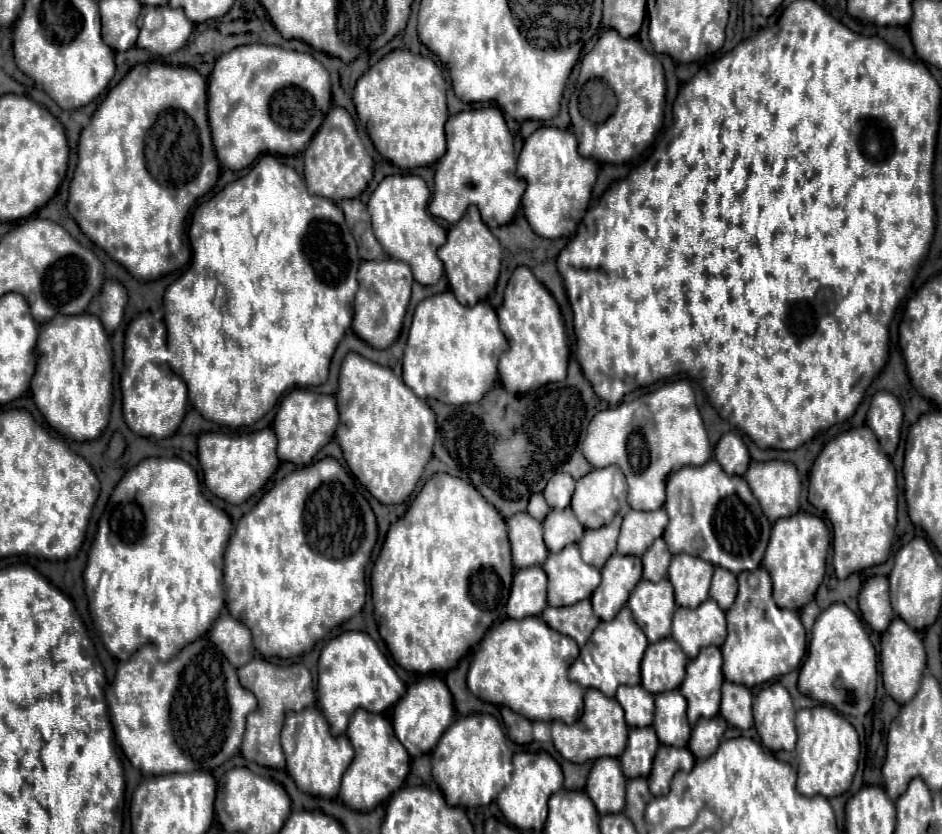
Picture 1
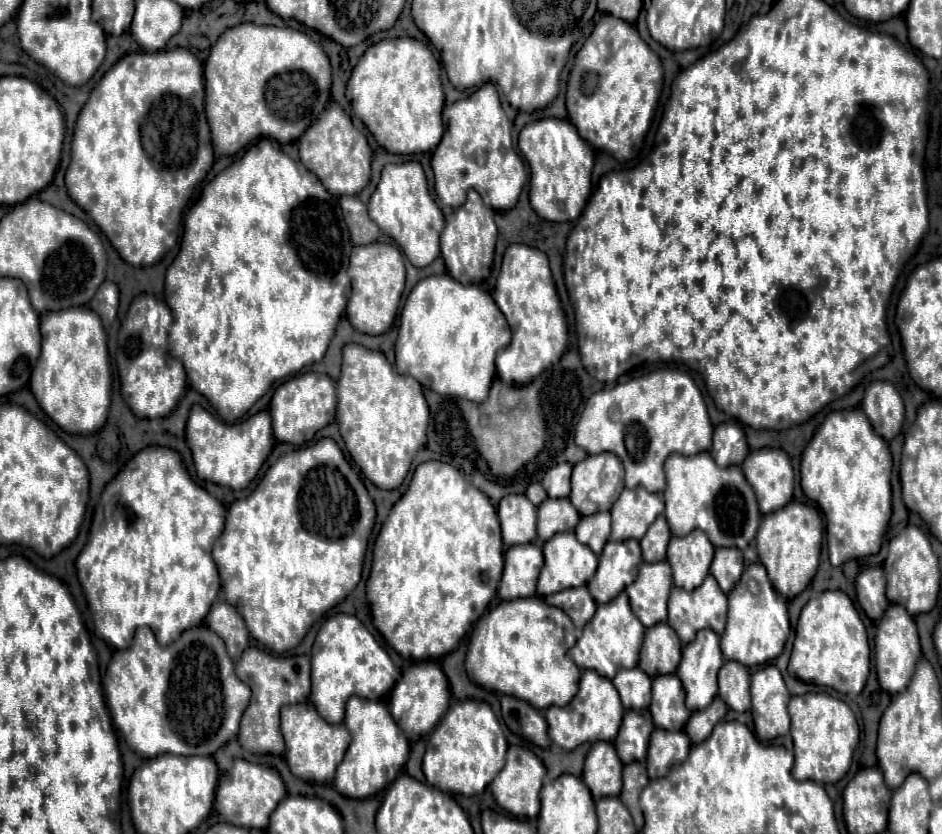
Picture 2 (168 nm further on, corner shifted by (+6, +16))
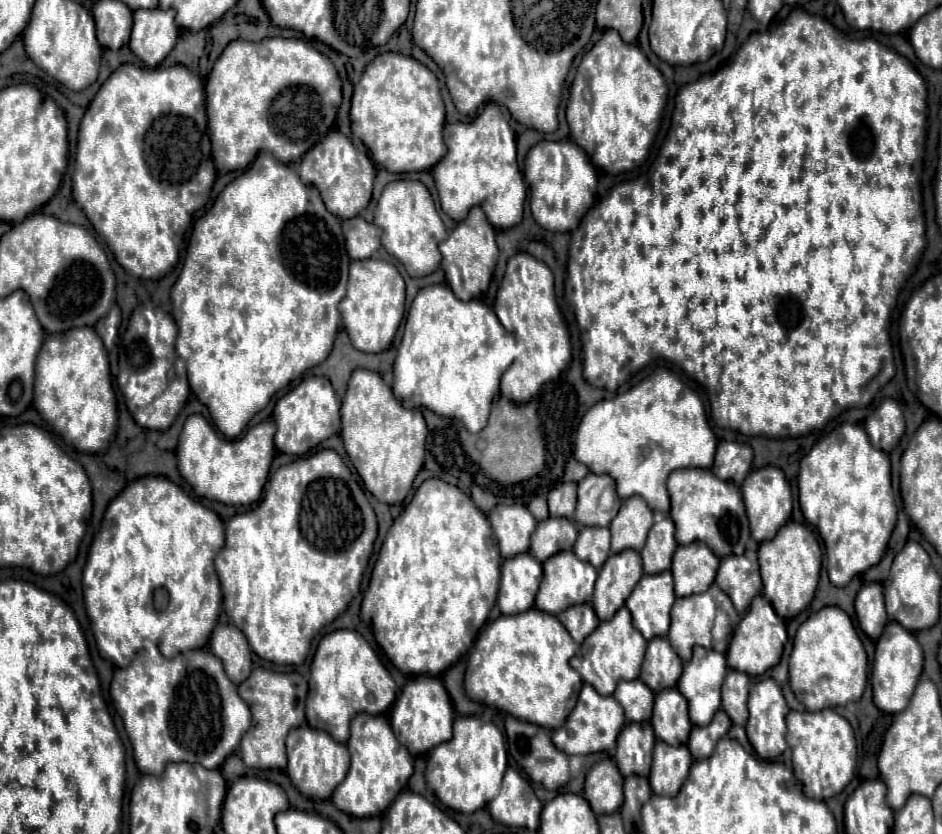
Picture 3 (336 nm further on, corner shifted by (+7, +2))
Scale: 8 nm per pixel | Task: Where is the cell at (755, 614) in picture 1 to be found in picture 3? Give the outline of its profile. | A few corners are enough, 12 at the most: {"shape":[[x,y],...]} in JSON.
{"shape":[[764,596],[732,636],[732,670],[760,676],[778,664],[786,622]]}

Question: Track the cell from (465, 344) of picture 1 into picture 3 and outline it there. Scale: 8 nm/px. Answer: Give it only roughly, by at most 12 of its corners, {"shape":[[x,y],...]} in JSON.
{"shape":[[448,284],[418,292],[394,360],[406,408],[486,426],[516,340]]}

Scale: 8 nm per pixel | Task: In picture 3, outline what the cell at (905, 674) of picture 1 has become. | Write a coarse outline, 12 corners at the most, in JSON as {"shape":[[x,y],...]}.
{"shape":[[888,622],[872,662],[874,704],[902,712],[922,674],[922,646]]}

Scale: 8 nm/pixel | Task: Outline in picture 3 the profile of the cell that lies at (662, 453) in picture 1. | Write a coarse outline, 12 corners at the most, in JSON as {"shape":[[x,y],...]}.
{"shape":[[672,370],[584,414],[574,458],[668,512],[716,436]]}

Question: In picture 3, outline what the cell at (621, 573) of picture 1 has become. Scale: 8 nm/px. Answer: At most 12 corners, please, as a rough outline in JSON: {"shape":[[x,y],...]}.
{"shape":[[636,550],[612,554],[594,588],[594,612],[610,620],[642,578]]}

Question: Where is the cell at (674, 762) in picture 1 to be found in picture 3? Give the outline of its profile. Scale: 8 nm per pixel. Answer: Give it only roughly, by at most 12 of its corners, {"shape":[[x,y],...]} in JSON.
{"shape":[[658,740],[650,772],[652,792],[676,796],[692,756],[686,746]]}

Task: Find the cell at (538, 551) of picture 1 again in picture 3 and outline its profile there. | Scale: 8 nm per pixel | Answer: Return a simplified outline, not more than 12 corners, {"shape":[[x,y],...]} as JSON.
{"shape":[[522,504],[488,514],[502,558],[528,552],[536,518]]}

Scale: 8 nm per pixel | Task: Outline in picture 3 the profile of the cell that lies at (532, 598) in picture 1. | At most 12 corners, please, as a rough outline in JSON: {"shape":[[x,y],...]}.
{"shape":[[504,560],[498,606],[518,614],[534,606],[542,562]]}

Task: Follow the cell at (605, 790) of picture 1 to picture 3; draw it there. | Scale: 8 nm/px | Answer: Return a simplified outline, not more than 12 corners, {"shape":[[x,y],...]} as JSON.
{"shape":[[610,758],[590,768],[584,798],[600,816],[620,810],[624,778]]}

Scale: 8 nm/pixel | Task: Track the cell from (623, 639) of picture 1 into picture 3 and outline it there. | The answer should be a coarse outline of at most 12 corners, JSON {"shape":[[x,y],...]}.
{"shape":[[622,606],[572,666],[598,694],[638,678],[646,640]]}

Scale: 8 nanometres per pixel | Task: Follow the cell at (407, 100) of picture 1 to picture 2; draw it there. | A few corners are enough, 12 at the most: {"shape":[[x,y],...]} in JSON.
{"shape":[[415,38],[365,50],[347,98],[391,154],[443,136],[441,66]]}

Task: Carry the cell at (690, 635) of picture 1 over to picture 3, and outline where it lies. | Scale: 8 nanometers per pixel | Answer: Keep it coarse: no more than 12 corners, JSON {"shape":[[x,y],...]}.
{"shape":[[714,584],[676,598],[668,640],[688,662],[692,648],[718,648],[710,636],[718,606],[738,616]]}

